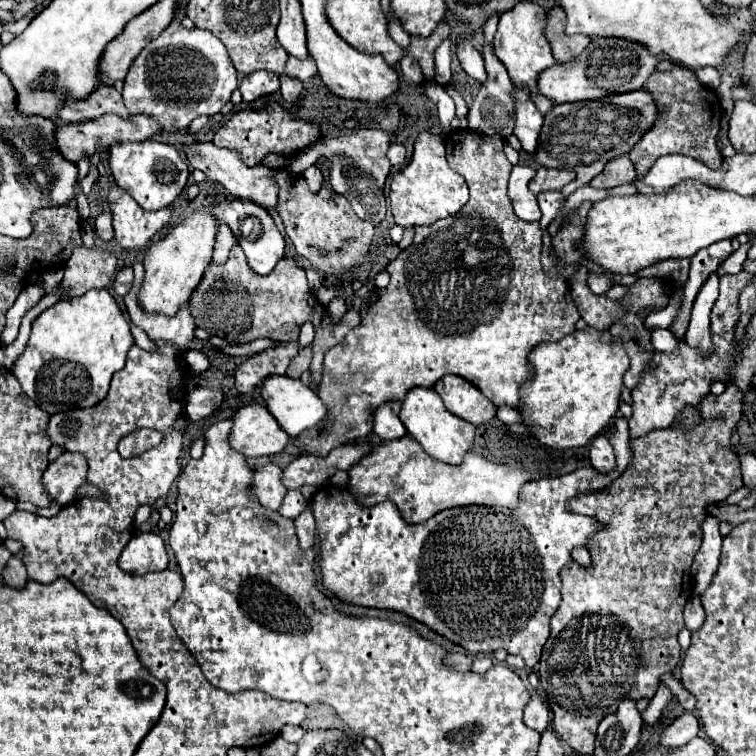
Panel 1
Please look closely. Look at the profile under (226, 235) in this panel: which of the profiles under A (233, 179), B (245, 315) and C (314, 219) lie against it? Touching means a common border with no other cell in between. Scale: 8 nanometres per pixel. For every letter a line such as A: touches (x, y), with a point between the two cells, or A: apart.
A: apart
B: touches (227, 257)
C: apart

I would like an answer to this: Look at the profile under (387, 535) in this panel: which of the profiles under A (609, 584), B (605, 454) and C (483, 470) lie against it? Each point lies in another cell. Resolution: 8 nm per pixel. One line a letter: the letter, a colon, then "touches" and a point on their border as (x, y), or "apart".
A: touches (594, 490)
B: touches (614, 456)
C: touches (439, 511)

